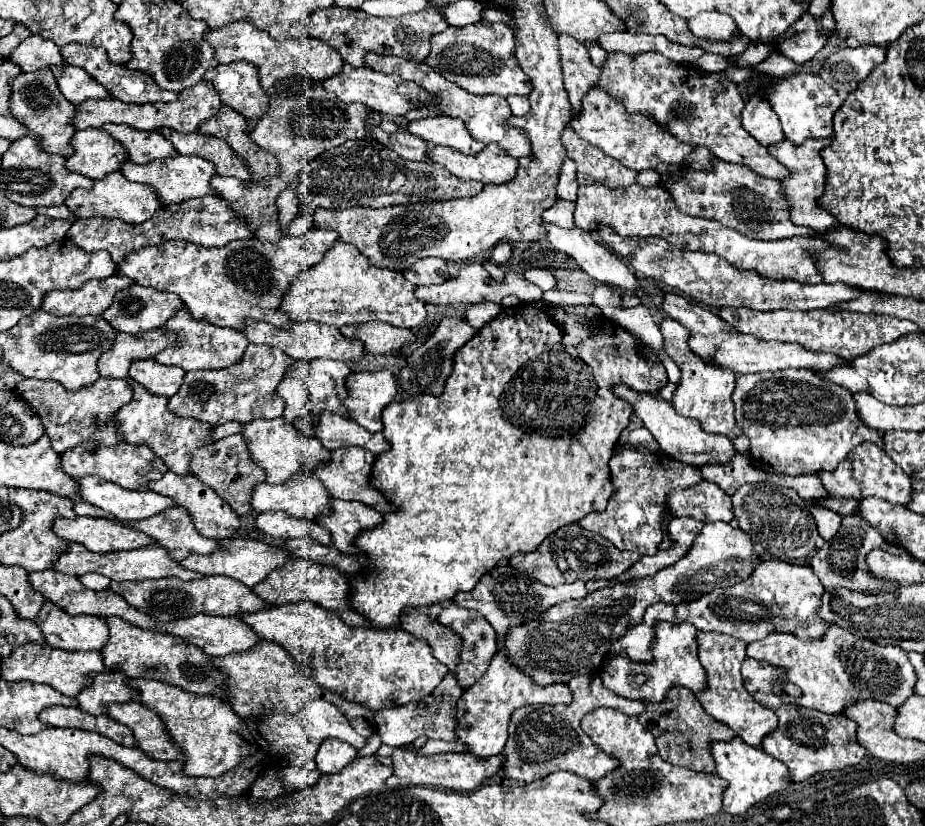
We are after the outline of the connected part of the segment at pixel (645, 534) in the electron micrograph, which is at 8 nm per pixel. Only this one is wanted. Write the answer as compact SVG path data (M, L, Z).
M623 449L615 453L609 461L611 481L613 481L613 497L609 505L601 513L591 513L577 521L587 531L593 531L605 539L609 539L617 549L637 551L639 555L655 555L663 537L661 517L665 517L665 497L673 489L687 489L701 481L701 471L697 467L681 465L681 461L673 461L665 457L665 453L641 453L635 449Z

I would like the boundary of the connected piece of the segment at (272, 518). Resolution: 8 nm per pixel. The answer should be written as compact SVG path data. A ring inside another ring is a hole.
M265 511L259 513L255 519L255 527L271 537L277 539L291 539L291 537L311 537L321 545L331 545L331 535L327 529L319 527L315 521L305 521L291 517L281 511Z

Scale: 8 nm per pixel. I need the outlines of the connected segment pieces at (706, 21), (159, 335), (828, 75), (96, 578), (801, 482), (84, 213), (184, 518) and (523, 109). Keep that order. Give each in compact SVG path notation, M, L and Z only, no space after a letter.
M701 13L693 19L687 21L689 29L697 35L697 37L705 37L711 41L729 41L733 35L739 33L737 25L733 23L733 19L725 13Z
M149 331L149 333L141 333L141 337L133 337L129 333L117 333L117 341L113 343L113 349L109 349L109 353L103 353L97 361L99 375L125 379L131 361L149 359L161 349L175 345L177 345L177 337L173 333Z
M861 45L855 49L847 47L833 53L825 61L819 75L833 89L851 93L861 81L865 81L875 65L881 65L885 61L885 57L887 49L879 45Z
M87 573L87 575L81 575L79 577L81 585L85 585L87 589L93 589L93 591L103 591L109 587L111 579L105 577L105 575L99 575L99 573Z
M785 475L785 487L795 489L803 499L819 499L819 497L827 497L827 491L823 489L819 477L813 475L797 475L797 477L789 477Z
M119 171L109 173L107 177L99 179L93 183L93 189L75 189L67 199L65 205L75 213L79 219L89 219L89 217L117 217L127 223L143 223L153 217L153 213L161 207L161 201L153 193L151 187L141 185L141 183L131 183L127 181Z
M173 507L157 517L149 517L145 521L127 521L123 525L149 535L157 545L167 549L175 561L185 559L191 551L213 553L217 549L215 539L207 539L195 531L191 517L183 507Z
M513 95L507 99L513 115L525 115L529 111L529 99L527 97L519 97L519 95Z

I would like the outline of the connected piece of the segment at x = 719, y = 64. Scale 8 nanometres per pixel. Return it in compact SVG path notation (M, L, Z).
M709 53L707 57L701 57L697 61L697 65L705 71L723 71L725 69L725 55L717 55L717 53Z

